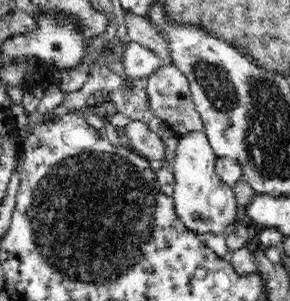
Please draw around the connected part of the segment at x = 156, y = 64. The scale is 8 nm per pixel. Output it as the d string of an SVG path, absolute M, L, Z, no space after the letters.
M130 41L125 47L125 70L127 76L138 76L146 79L162 68L165 62L150 49Z

